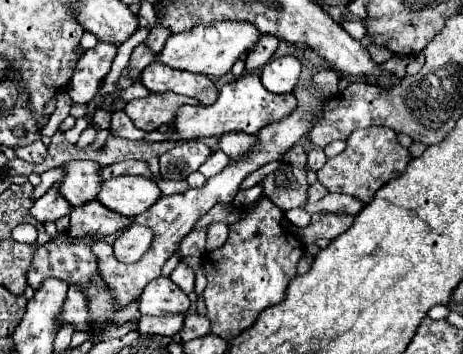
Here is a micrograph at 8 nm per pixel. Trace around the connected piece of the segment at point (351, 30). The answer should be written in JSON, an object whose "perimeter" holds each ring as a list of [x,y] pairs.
{"perimeter":[[[344,22],[342,26],[344,26],[344,30],[346,30],[352,38],[356,38],[356,40],[360,40],[360,38],[366,34],[366,26],[364,26],[362,22]]]}

